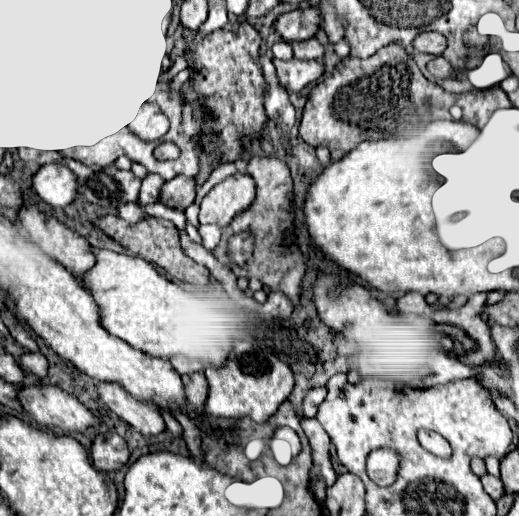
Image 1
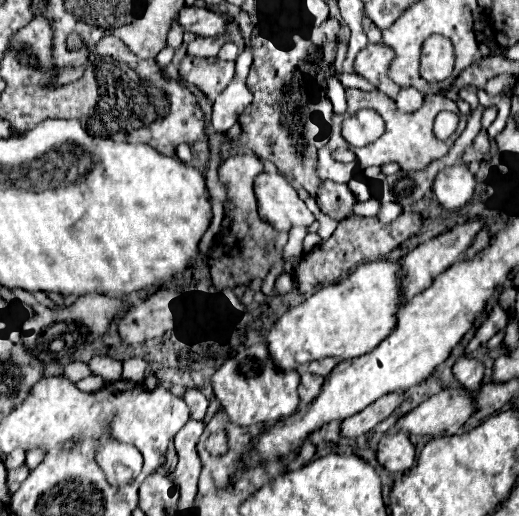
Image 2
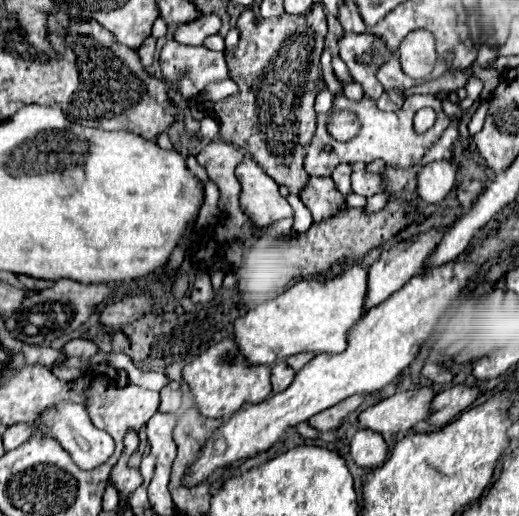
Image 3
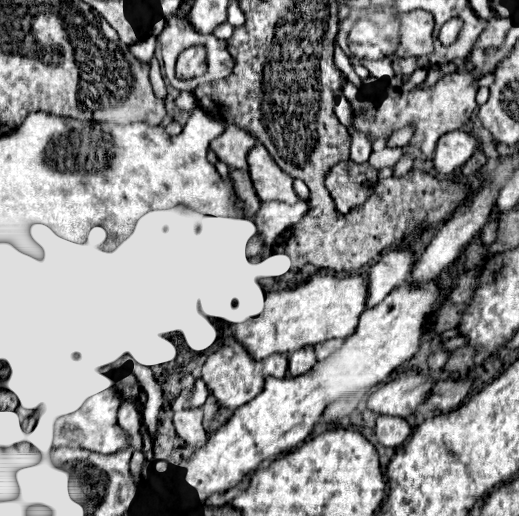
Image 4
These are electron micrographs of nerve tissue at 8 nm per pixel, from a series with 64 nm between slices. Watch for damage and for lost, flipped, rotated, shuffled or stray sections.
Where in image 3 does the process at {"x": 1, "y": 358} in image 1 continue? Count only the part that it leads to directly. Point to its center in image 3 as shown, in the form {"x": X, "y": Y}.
{"x": 493, "y": 366}

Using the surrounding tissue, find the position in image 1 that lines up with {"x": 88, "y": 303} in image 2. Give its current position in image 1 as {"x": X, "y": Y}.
{"x": 418, "y": 303}

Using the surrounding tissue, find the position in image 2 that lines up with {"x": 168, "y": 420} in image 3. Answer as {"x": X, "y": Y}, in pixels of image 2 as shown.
{"x": 195, "y": 431}

